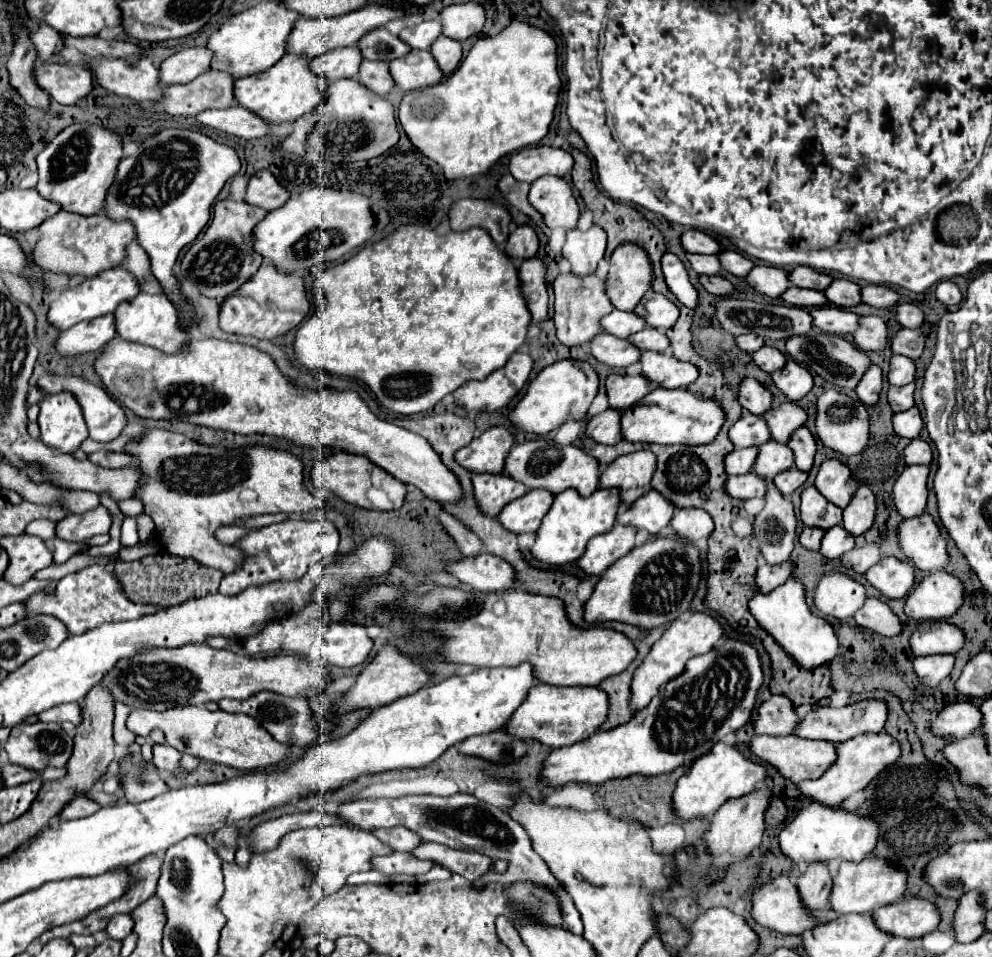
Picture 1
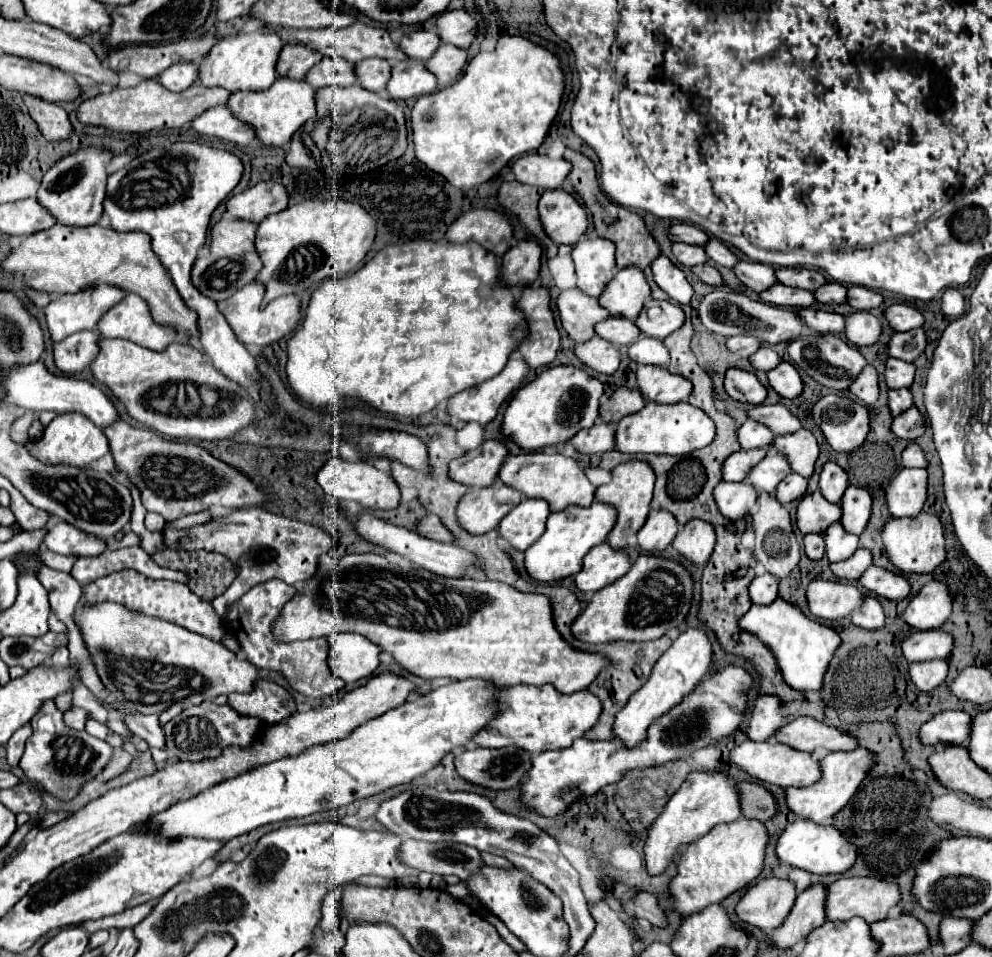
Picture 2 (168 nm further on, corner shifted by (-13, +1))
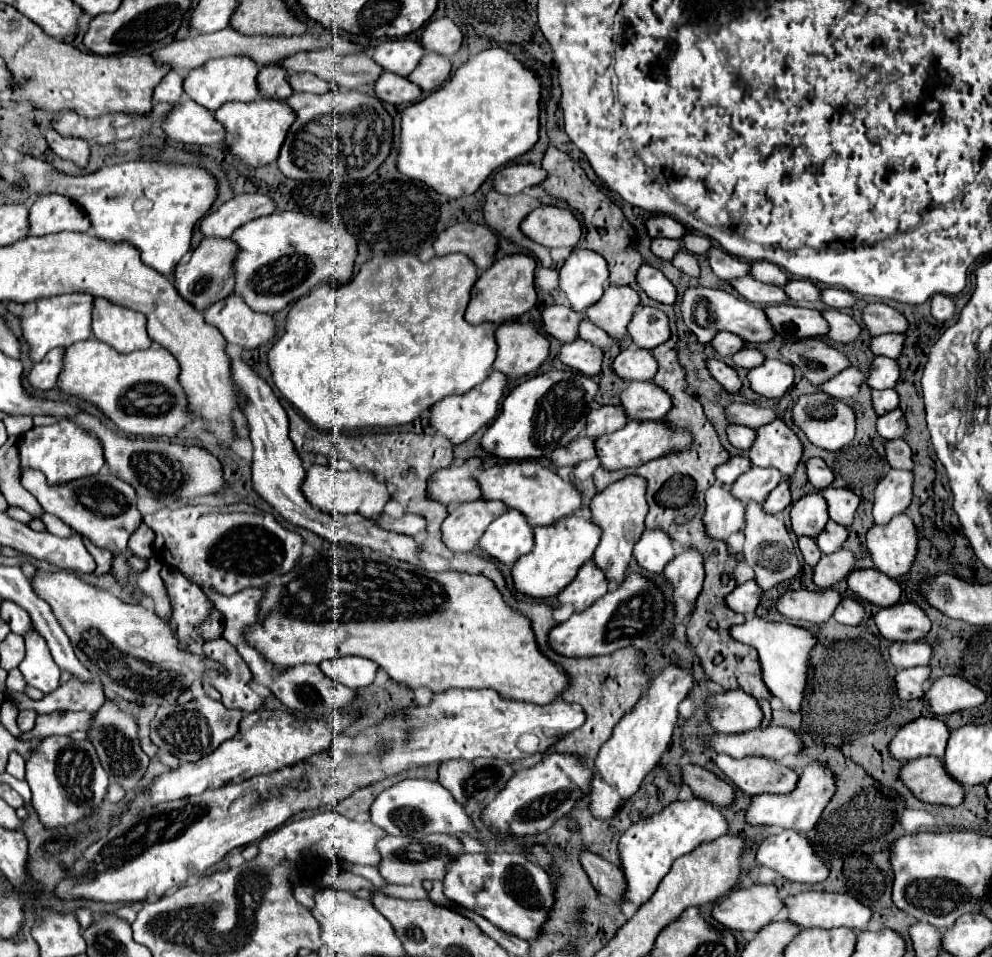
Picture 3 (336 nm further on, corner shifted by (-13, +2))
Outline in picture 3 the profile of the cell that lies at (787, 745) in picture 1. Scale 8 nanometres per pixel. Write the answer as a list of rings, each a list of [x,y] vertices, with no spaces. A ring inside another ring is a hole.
[[[725,753],[717,755],[717,767],[731,779],[731,783],[749,793],[789,793],[797,787],[799,775],[777,761],[769,761],[767,757],[727,757]]]

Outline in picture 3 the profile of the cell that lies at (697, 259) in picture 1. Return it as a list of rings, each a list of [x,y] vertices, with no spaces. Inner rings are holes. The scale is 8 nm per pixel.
[[[659,237],[659,239],[653,239],[651,249],[653,249],[653,253],[657,257],[661,257],[665,261],[673,261],[675,253],[681,251],[681,243],[675,241],[675,239],[663,239],[663,237]]]

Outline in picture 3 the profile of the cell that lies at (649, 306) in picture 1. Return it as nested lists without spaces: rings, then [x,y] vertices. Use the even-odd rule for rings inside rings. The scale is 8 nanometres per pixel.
[[[643,307],[637,309],[631,323],[629,323],[631,339],[645,349],[655,349],[661,341],[671,337],[669,317],[657,307]]]

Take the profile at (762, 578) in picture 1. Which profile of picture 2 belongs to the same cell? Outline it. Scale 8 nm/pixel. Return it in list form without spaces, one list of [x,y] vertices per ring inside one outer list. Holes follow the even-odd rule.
[[[763,574],[749,584],[749,598],[753,604],[771,604],[777,598],[779,582],[771,574]]]

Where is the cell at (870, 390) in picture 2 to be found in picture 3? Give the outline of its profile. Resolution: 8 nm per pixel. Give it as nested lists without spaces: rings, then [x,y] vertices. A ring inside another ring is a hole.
[[[849,367],[843,373],[839,373],[837,377],[829,379],[827,383],[821,385],[821,389],[835,397],[835,399],[851,399],[857,395],[857,389],[861,387],[861,383],[865,381],[865,375],[859,367]]]

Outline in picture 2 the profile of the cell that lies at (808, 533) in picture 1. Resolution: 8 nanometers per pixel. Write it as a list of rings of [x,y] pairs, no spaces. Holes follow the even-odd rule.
[[[807,534],[803,538],[803,544],[805,544],[805,554],[811,560],[821,560],[825,556],[825,542],[821,534]]]

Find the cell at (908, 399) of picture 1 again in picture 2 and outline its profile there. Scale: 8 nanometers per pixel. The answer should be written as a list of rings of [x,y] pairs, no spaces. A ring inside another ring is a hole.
[[[901,388],[901,390],[889,390],[887,392],[887,404],[889,404],[889,410],[893,416],[905,412],[909,406],[913,406],[913,396],[907,388]]]

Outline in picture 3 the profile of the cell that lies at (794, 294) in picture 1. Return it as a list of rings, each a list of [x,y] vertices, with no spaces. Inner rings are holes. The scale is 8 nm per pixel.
[[[743,277],[743,279],[735,279],[729,281],[733,285],[733,289],[743,295],[747,301],[751,303],[759,303],[759,305],[775,305],[775,303],[785,303],[789,301],[789,297],[785,297],[783,287],[775,287],[775,285],[767,285],[761,283],[753,277]]]

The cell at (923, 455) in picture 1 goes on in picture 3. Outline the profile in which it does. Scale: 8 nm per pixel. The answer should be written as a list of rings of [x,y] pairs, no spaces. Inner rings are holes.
[[[903,439],[887,441],[885,447],[887,447],[887,461],[893,469],[907,469],[907,471],[913,469],[913,459],[911,459],[913,451]]]

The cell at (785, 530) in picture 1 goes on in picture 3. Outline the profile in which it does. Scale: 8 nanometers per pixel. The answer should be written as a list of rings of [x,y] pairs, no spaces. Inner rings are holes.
[[[747,501],[747,513],[745,513],[745,545],[743,545],[743,559],[749,567],[755,571],[755,579],[763,591],[795,577],[801,569],[793,541],[787,533],[785,523],[771,513],[765,513],[763,505],[757,501]]]

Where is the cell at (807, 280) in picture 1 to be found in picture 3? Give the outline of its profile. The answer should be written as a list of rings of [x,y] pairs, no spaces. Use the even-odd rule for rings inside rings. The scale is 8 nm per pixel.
[[[755,261],[755,263],[751,263],[751,277],[759,279],[763,283],[779,285],[779,287],[783,287],[785,281],[789,281],[787,273],[781,267],[777,267],[773,263],[767,263],[767,261]]]

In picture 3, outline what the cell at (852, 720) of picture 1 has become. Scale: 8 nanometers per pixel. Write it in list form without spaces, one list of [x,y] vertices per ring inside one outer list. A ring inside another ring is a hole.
[[[765,727],[753,729],[753,733],[739,735],[715,735],[707,745],[717,753],[727,753],[731,757],[761,755],[775,761],[785,757],[795,757],[801,753],[801,739],[789,727]]]

